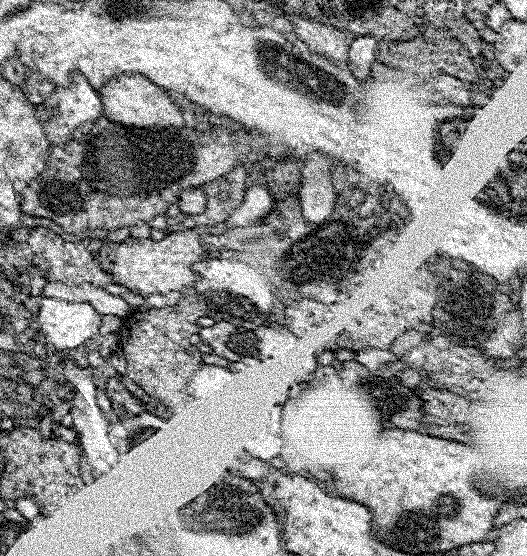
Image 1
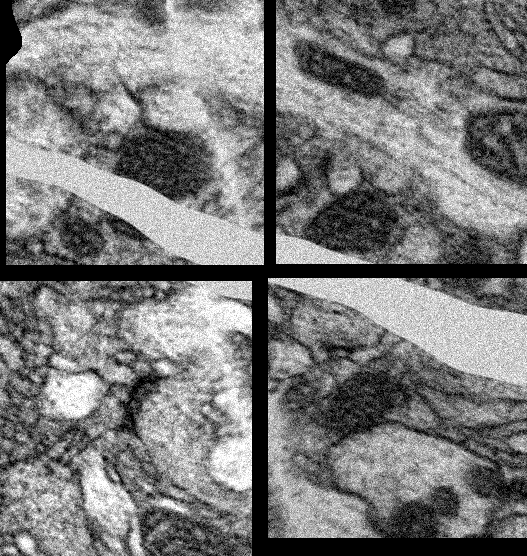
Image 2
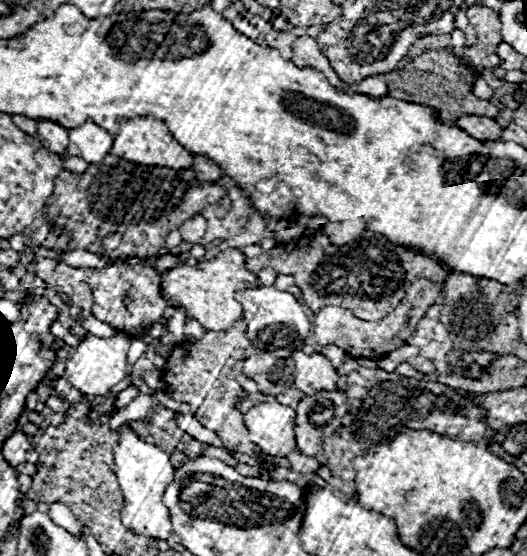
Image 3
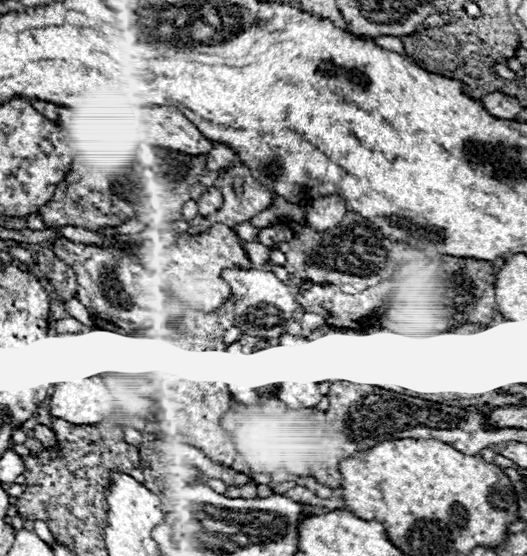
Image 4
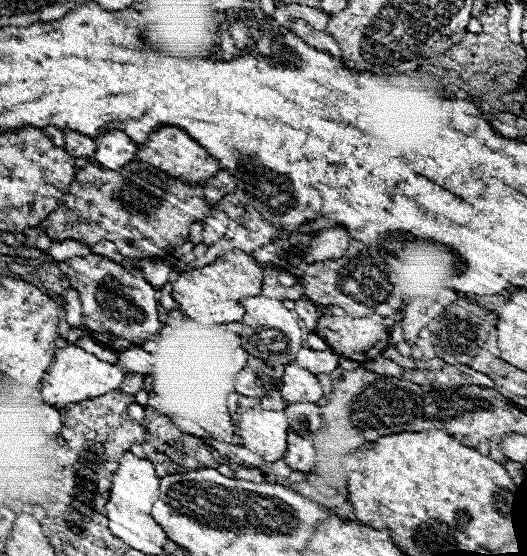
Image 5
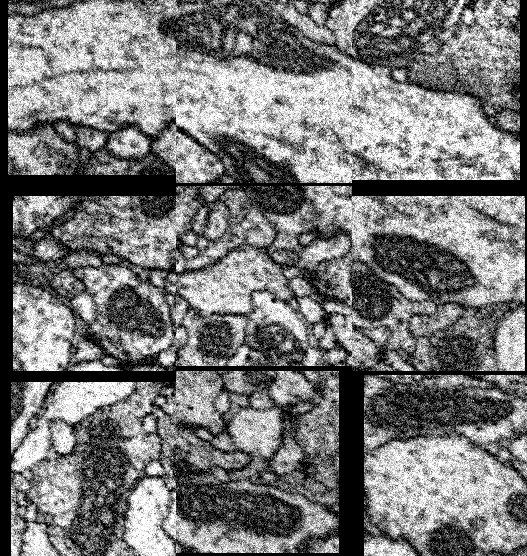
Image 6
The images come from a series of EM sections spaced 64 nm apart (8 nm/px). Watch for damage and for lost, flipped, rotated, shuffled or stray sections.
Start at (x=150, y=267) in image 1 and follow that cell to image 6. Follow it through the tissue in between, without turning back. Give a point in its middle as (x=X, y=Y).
(x=224, y=289)

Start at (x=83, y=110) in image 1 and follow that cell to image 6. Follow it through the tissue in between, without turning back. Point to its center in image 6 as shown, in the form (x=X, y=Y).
(x=129, y=143)

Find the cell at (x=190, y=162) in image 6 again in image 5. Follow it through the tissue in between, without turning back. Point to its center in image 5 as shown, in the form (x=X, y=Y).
(x=171, y=149)

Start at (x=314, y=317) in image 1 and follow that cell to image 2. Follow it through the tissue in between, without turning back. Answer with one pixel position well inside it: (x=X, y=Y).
(x=422, y=248)

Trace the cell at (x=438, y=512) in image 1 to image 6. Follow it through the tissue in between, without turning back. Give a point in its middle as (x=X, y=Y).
(x=454, y=503)

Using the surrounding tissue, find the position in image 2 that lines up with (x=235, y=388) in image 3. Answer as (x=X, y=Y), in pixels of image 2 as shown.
(x=202, y=425)

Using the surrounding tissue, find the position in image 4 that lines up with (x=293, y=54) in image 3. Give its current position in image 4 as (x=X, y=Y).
(x=306, y=11)

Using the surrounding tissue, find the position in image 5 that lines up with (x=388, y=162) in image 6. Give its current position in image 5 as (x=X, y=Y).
(x=395, y=168)

